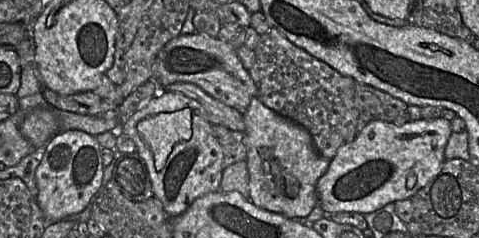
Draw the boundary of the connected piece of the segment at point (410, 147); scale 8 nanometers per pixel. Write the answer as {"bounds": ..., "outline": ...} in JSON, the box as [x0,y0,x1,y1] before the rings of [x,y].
{"bounds":[317,118,452,215],"outline":[[[443,118],[409,121],[401,126],[393,122],[369,122],[351,143],[341,147],[336,156],[330,160],[327,172],[317,183],[318,206],[324,210],[326,215],[340,212],[367,214],[387,204],[412,198],[439,173],[446,161],[444,152],[452,132],[451,122]]]}

